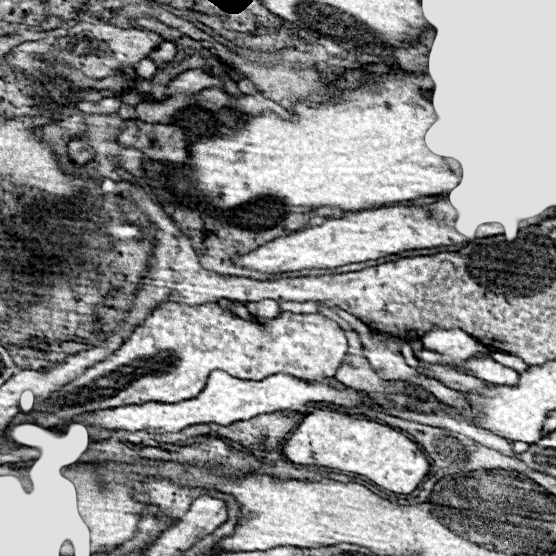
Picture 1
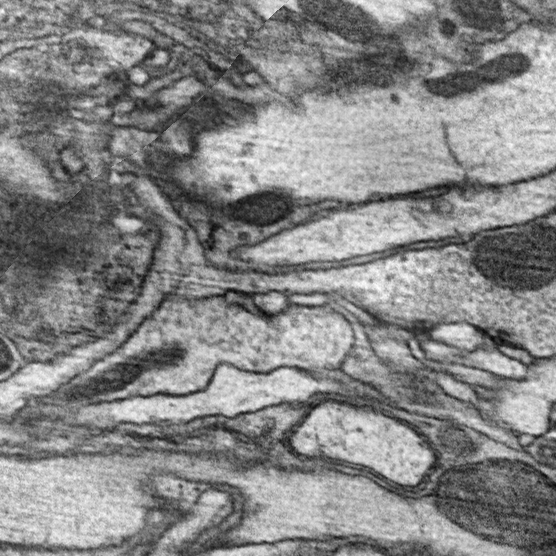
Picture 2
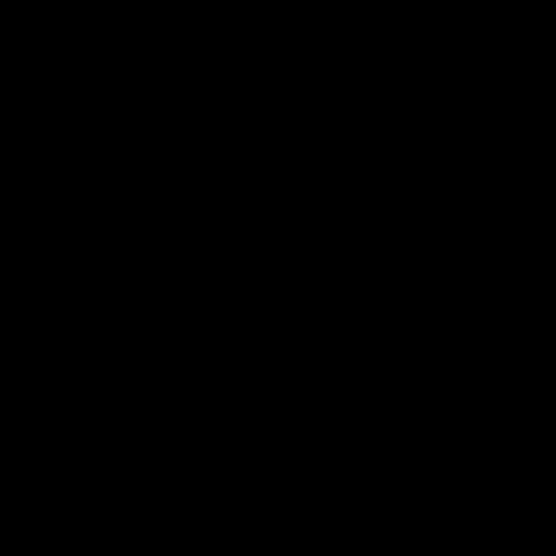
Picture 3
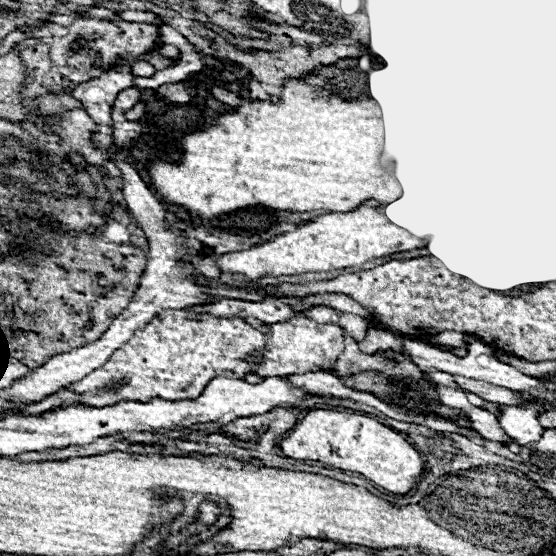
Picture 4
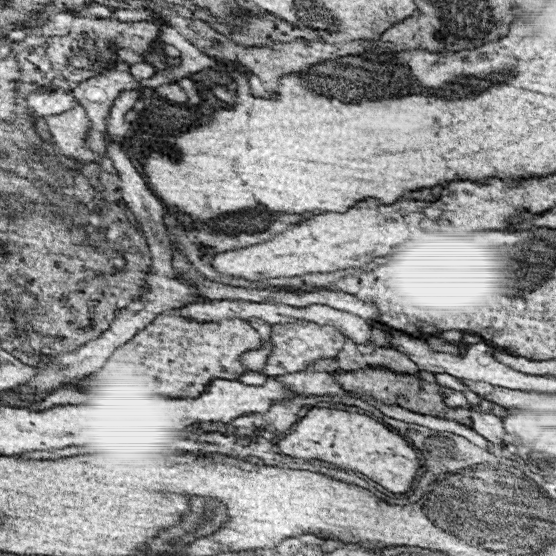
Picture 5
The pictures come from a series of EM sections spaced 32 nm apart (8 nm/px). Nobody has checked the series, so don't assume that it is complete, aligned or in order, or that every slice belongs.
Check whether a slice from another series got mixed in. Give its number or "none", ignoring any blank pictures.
none

